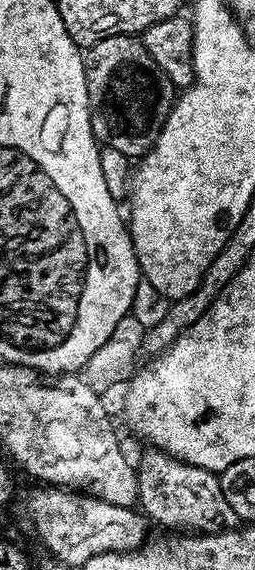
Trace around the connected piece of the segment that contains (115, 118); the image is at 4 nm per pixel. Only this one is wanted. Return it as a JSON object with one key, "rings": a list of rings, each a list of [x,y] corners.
{"rings":[[[113,35],[85,52],[90,124],[99,144],[117,149],[132,161],[141,160],[158,141],[168,113],[174,107],[176,88],[156,65],[141,38]]]}

